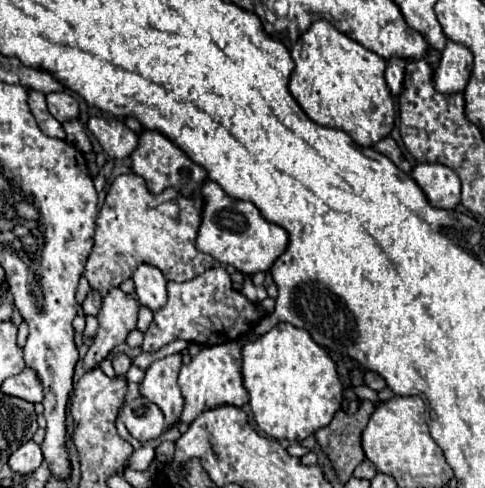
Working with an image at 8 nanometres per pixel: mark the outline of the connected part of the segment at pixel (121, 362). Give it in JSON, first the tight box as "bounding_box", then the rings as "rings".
{"bounding_box":[113,354,131,376],"rings":[[[117,354],[113,358],[113,368],[115,368],[117,376],[125,376],[125,372],[129,370],[129,366],[131,366],[131,358],[127,354]]]}

